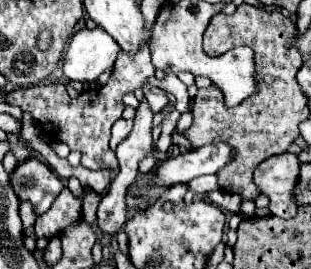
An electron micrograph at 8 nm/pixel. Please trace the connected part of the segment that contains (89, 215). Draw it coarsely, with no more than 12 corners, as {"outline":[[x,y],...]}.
{"outline":[[95,191],[85,193],[83,219],[95,223],[95,211],[101,195]]}

